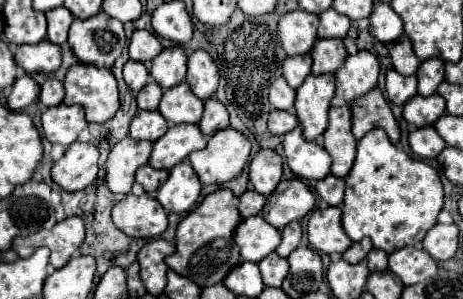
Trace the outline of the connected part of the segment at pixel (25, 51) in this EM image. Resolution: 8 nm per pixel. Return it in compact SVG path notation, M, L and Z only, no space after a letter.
M48 39L36 45L20 45L16 51L16 63L28 75L32 73L54 73L62 65L62 49Z

